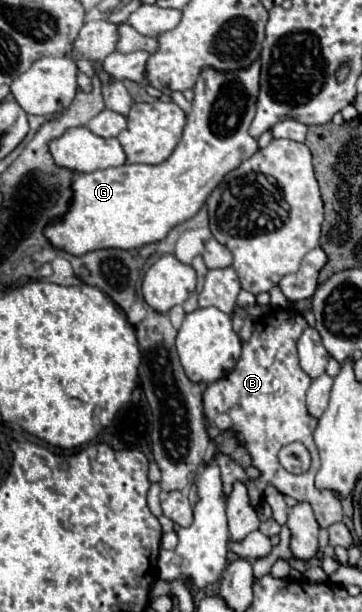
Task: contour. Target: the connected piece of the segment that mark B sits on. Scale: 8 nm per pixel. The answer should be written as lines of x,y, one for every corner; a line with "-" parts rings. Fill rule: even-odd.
271,310
269,314
257,318
251,340
243,344
243,352
241,352
241,358
235,370
229,372
225,378
207,386
203,394
203,404
205,404
209,436
215,438
219,430
227,430
227,428
235,430
239,440
245,442
247,452
253,458
253,464
261,472
261,476
255,482
249,482
247,478
243,478
241,466
235,466
235,462
231,462
223,454
215,454
213,462
217,462
221,468
221,480
223,480
225,494
231,492
231,486
235,480
241,480
247,484
251,502
257,506
259,500
263,498
263,488
267,484
273,484
281,494
287,494
299,502
307,500
315,510
315,518
319,526
329,528
331,524
341,522
343,508
341,508
339,494
325,490
325,488
315,488
315,482
313,482
321,466
319,452
313,442
313,432
319,420
307,412
305,394
311,386
311,378
301,370
297,348
295,348
295,342
299,340
299,334
305,328
307,328
307,322
297,310
-
295,440
307,446
307,450
311,452
311,460
313,460
309,472
301,476
289,474
277,460
277,452
281,450
281,446
295,442

